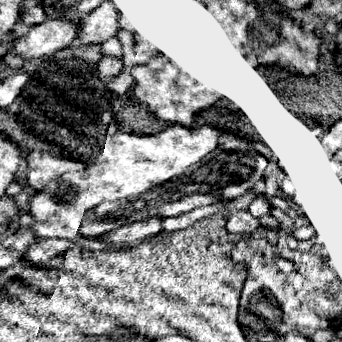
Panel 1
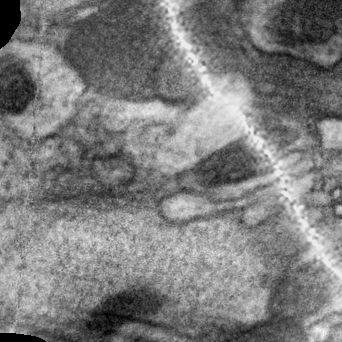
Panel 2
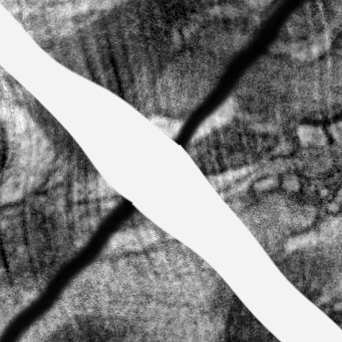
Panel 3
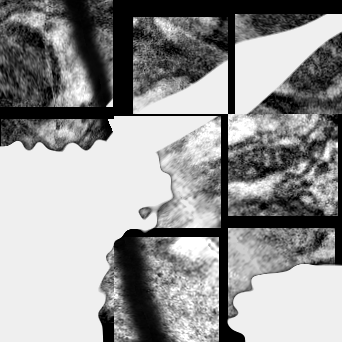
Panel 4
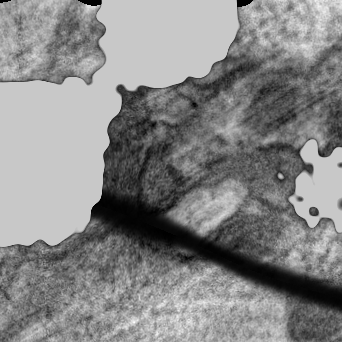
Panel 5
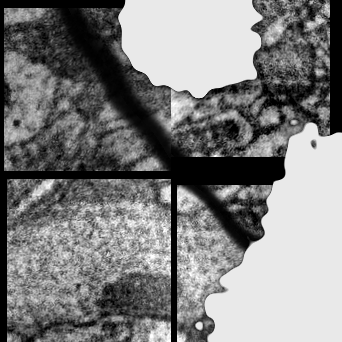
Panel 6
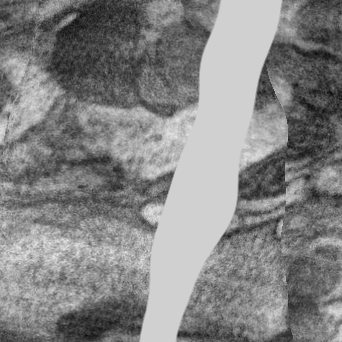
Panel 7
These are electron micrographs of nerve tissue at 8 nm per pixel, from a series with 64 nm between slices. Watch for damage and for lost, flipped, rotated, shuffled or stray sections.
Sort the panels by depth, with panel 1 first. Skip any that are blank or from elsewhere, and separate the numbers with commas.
1, 5, 7, 2, 3, 6, 4

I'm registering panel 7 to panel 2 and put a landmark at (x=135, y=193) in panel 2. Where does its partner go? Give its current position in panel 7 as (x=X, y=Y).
(x=120, y=199)

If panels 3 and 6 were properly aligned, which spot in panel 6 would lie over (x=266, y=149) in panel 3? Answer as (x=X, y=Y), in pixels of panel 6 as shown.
(x=217, y=143)

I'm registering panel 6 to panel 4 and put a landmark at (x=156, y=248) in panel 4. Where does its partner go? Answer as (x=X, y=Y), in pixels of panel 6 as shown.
(x=164, y=188)

